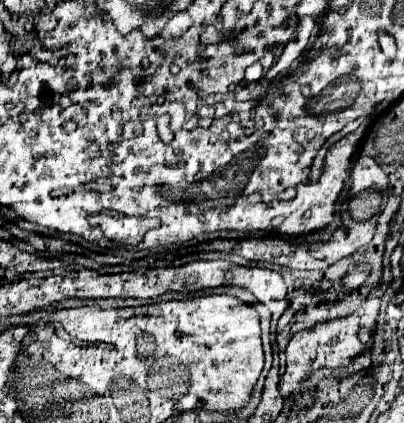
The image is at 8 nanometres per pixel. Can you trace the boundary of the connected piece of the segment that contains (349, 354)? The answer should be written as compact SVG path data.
M373 289L360 309L356 309L354 313L342 317L342 319L330 319L324 323L316 323L312 329L304 329L292 335L292 339L288 341L286 347L286 371L280 379L280 393L282 397L290 397L294 393L300 391L300 381L310 377L314 369L318 367L340 367L340 365L348 365L352 361L352 357L360 355L364 351L364 343L358 337L358 331L362 327L366 327L368 331L374 331L376 325L376 317L380 311L380 295L384 294L386 289Z

